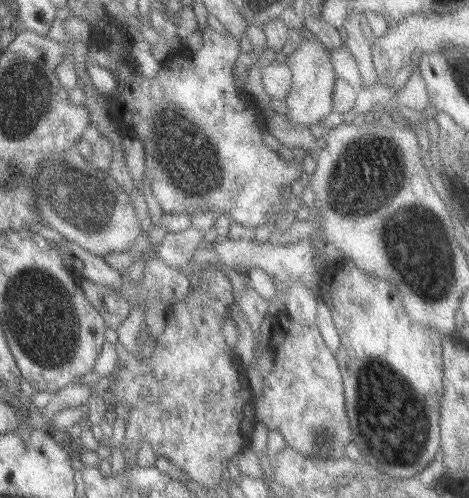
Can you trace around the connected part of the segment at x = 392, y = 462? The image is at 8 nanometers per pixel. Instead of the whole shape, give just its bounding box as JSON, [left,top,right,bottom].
[319,261,446,479]

